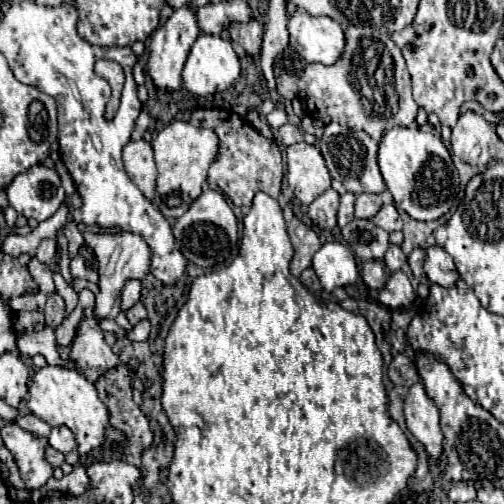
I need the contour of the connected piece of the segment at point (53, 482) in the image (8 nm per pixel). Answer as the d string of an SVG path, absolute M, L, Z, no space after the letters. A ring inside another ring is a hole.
M78 464L74 466L74 470L70 474L64 474L60 480L56 480L54 476L46 482L44 490L60 490L64 494L80 494L84 492L84 488L88 486L88 476L86 476L86 470Z

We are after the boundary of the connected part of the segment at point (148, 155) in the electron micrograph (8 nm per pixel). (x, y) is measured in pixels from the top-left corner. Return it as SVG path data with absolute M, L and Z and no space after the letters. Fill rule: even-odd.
M130 140L124 146L122 158L130 180L146 194L148 200L152 200L156 186L156 164L154 164L154 152L150 142Z

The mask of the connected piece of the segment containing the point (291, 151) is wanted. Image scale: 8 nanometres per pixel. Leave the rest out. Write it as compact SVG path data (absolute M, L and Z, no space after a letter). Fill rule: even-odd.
M298 142L288 146L288 184L302 204L314 202L330 188L330 172L320 150L312 144Z

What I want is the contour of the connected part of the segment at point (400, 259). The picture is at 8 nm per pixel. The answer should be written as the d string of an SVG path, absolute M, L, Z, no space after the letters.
M390 246L390 248L388 248L388 252L386 252L386 256L384 256L384 264L386 264L392 272L400 270L400 268L406 264L406 256L404 256L404 252L400 250L400 246Z

